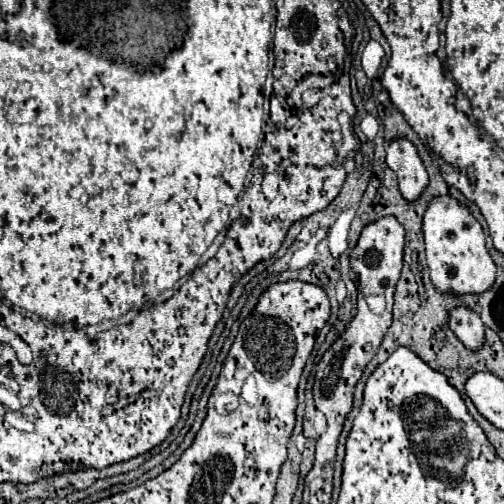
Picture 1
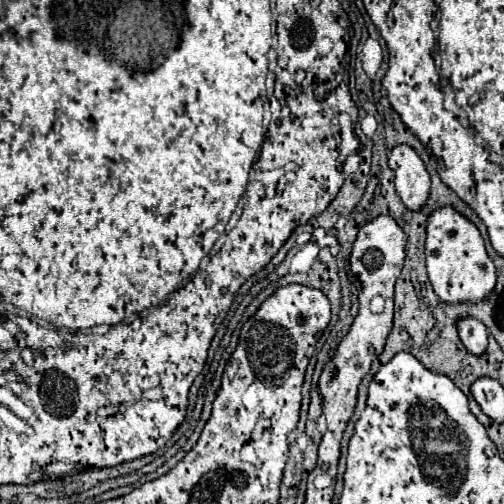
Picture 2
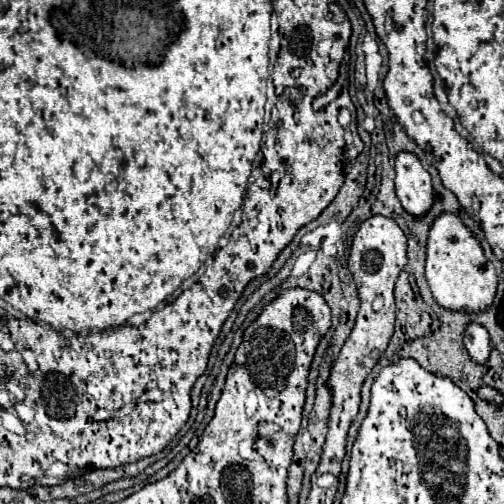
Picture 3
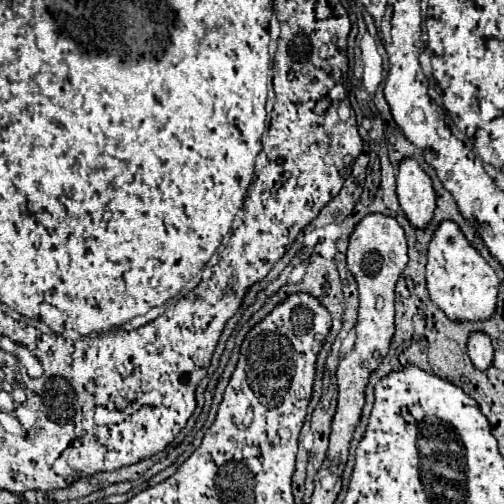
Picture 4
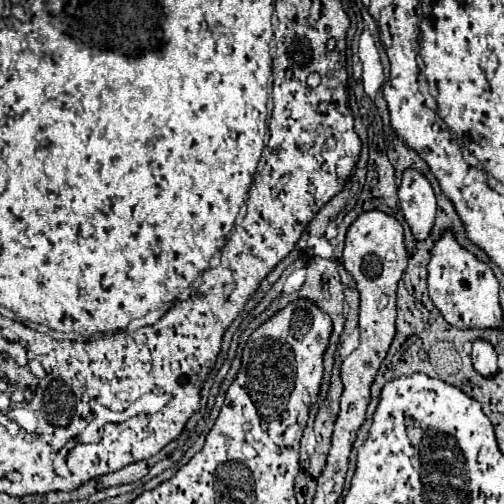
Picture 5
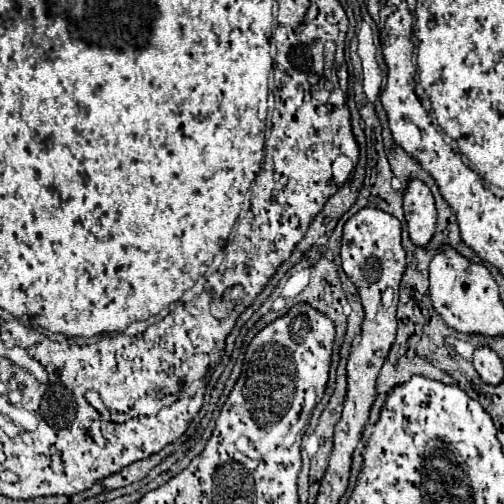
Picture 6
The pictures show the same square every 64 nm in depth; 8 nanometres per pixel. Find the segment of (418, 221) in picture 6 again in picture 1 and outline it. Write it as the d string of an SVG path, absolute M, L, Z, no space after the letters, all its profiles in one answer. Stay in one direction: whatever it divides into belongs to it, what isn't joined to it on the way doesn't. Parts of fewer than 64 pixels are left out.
M394 138L386 148L386 164L398 174L398 188L408 202L418 200L428 184L426 168L408 138Z

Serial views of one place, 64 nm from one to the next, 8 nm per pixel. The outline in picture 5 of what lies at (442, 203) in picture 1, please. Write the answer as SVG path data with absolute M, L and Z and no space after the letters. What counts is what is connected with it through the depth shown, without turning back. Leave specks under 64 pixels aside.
M442 232L428 262L428 292L444 320L456 328L500 328L502 308L498 304L498 280L492 268L462 248L452 232Z

